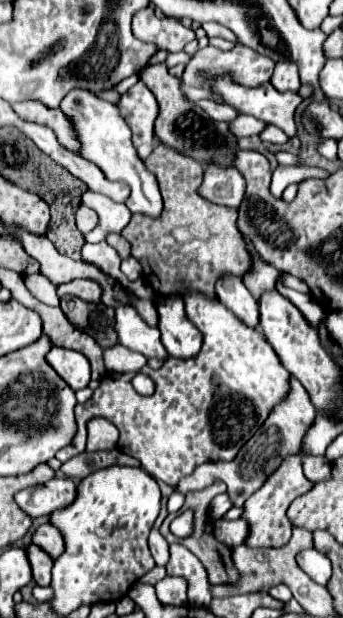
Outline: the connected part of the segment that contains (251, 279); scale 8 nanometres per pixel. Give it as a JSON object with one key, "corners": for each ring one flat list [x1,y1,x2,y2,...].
{"corners":[[254,258,254,270,248,278,244,278,244,284,248,290,252,290,252,296,260,300,264,292,272,292,276,288,274,286,276,278,278,278,278,270,274,266,262,264,258,258]]}

